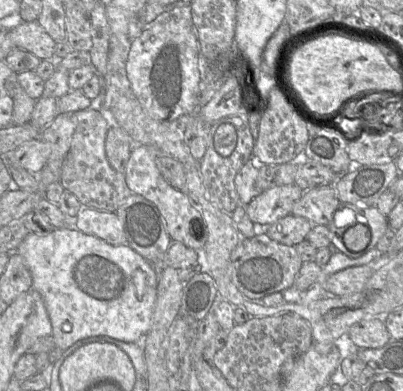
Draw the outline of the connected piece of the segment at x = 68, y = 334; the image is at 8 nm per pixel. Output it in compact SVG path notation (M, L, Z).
M69 225L64 228L54 229L47 234L30 232L20 243L16 252L24 258L31 273L32 289L37 291L43 298L51 322L52 336L55 345L62 351L65 351L76 342L90 337L110 337L125 343L141 343L144 336L148 333L151 327L152 314L157 299L158 276L151 263L135 252L129 245L112 246L97 237L86 235Z

